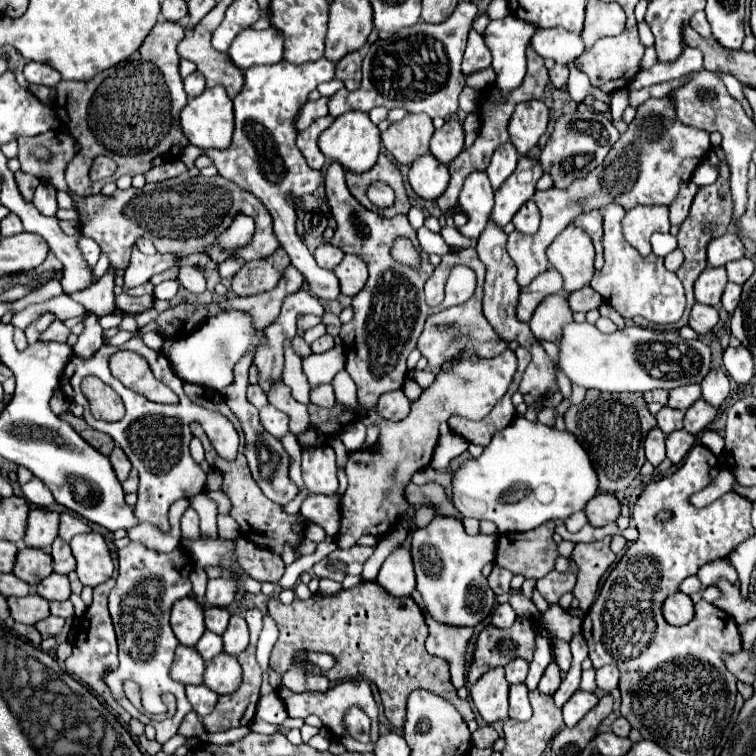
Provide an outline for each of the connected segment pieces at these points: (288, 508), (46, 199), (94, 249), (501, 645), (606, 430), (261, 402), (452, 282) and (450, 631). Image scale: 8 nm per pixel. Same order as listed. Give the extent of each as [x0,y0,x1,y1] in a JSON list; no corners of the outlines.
[[283,489,308,514],[32,183,58,215],[80,237,100,267],[468,619,534,683],[564,389,656,493],[248,385,268,409],[434,267,476,311],[412,591,474,689]]

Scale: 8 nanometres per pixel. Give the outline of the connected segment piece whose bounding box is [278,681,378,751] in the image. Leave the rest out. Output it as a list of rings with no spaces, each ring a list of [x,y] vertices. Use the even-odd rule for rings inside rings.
[[[342,681],[338,685],[334,685],[332,689],[328,689],[326,693],[316,693],[316,691],[304,691],[304,693],[294,693],[290,691],[288,687],[280,685],[278,689],[278,695],[280,699],[284,701],[286,705],[286,711],[290,717],[308,717],[308,715],[318,715],[322,719],[322,723],[330,729],[330,733],[348,749],[348,751],[372,751],[374,749],[374,743],[378,739],[378,705],[372,697],[372,691],[370,691],[370,685],[368,681]],[[352,705],[360,705],[372,719],[372,737],[370,737],[370,743],[358,743],[354,741],[346,731],[344,731],[344,725],[342,725],[342,715],[348,707]]]

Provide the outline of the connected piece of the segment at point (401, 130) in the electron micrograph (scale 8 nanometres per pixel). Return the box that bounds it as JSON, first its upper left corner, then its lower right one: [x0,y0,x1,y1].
[382,115,434,165]

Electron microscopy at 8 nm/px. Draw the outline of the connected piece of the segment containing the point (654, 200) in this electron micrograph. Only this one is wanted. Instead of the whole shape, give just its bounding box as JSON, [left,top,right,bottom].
[508,97,710,287]

